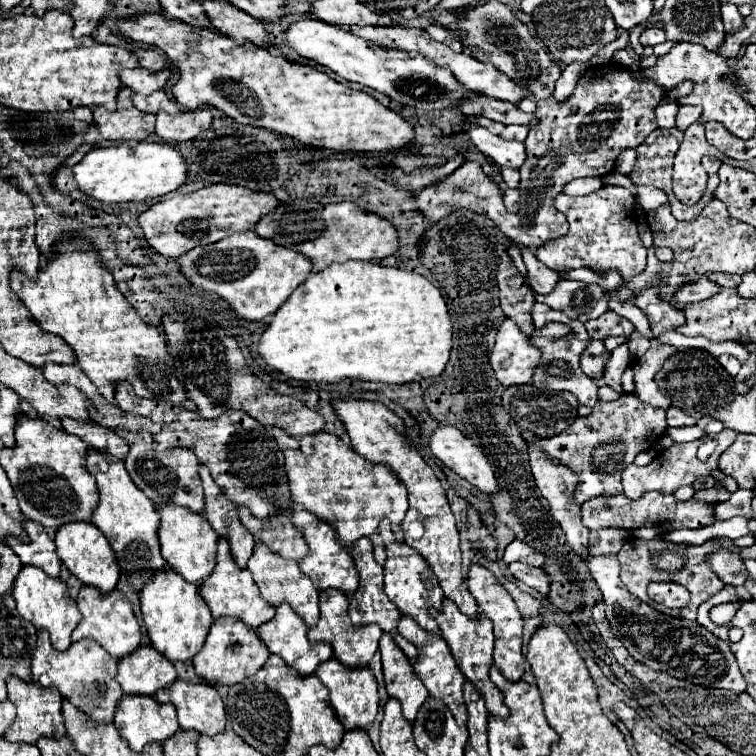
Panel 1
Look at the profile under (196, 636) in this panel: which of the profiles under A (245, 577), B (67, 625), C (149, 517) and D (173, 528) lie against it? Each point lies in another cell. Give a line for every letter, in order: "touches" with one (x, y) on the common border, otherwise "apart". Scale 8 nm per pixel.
A: touches (205, 602)
B: apart
C: touches (151, 578)
D: touches (182, 576)

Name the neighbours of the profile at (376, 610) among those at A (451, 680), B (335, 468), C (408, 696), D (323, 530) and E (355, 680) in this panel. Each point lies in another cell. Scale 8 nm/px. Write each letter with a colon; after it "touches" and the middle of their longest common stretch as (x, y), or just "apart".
A: touches (397, 628)
B: touches (359, 538)
C: touches (393, 637)
D: touches (356, 569)
E: apart

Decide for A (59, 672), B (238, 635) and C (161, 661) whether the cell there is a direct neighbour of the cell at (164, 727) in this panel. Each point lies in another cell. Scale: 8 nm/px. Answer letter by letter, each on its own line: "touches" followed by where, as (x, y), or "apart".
A: touches (115, 707)
B: apart
C: touches (139, 694)

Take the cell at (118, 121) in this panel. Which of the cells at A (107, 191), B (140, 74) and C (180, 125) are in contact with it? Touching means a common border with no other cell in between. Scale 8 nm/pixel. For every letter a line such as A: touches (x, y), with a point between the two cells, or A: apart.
A: touches (137, 140)
B: touches (129, 88)
C: touches (155, 125)

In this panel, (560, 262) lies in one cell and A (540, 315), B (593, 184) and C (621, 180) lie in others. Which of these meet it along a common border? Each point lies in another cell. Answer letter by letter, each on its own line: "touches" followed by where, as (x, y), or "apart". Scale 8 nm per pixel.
A: apart
B: touches (583, 194)
C: touches (617, 186)

